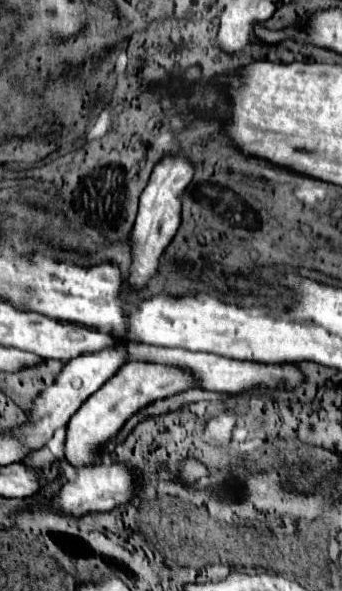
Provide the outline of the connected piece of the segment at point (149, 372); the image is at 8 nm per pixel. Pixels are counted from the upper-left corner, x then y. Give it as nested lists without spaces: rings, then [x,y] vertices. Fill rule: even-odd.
[[[126,362],[98,392],[94,392],[80,410],[72,416],[68,422],[68,434],[66,434],[66,460],[82,468],[86,464],[96,464],[102,460],[98,456],[98,448],[108,444],[122,424],[142,410],[142,406],[148,406],[150,402],[174,396],[182,390],[196,388],[198,378],[194,372],[190,372],[184,366],[172,366],[172,364],[158,364],[158,362]]]

